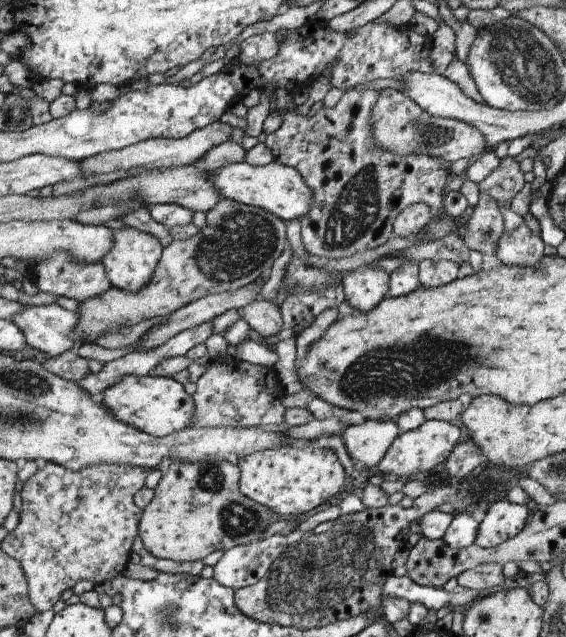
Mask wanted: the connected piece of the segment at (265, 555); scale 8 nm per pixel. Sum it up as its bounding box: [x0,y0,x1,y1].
[213,534,288,590]

